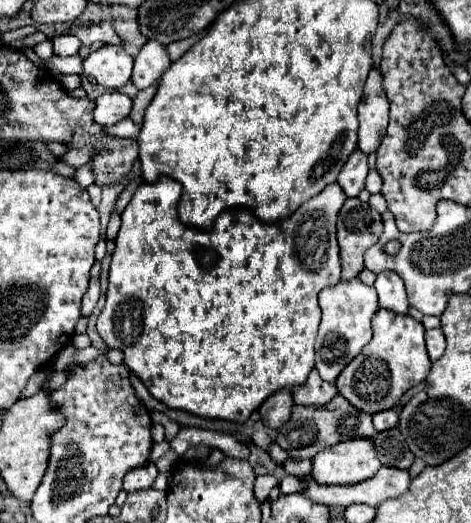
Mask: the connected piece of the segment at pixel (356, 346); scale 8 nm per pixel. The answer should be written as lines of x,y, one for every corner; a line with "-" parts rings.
354,277
352,281
338,281
336,285
324,287
318,295
318,301
322,309
322,321
316,339
316,369
324,381
336,381
342,369
372,339
370,319
378,311
378,299
374,287
368,287

